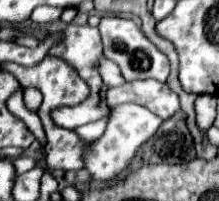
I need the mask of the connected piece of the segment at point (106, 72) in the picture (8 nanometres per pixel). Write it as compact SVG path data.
M102 57L102 61L98 63L98 67L96 67L96 69L98 69L98 73L100 73L102 81L104 81L108 87L114 87L114 85L122 85L122 83L124 83L122 73L118 71L116 63L112 63L110 59Z

